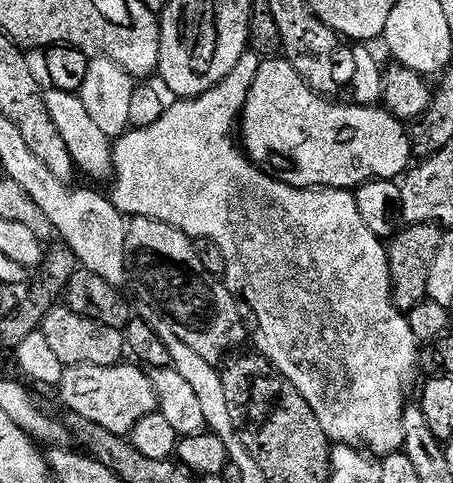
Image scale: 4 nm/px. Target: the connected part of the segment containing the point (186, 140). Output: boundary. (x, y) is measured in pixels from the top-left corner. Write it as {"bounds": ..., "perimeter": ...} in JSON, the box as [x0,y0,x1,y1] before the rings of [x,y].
{"bounds":[110,51,418,459],"perimeter":[[[255,51],[244,53],[242,59],[238,59],[238,67],[234,67],[234,71],[230,71],[230,75],[226,75],[226,79],[218,83],[218,87],[206,91],[200,97],[173,100],[165,108],[162,119],[158,119],[158,123],[145,129],[132,129],[119,138],[112,151],[114,180],[111,182],[113,185],[110,196],[114,207],[118,207],[118,211],[129,218],[149,217],[182,231],[187,237],[199,239],[201,242],[213,241],[219,247],[220,256],[224,259],[223,276],[226,278],[228,290],[233,297],[242,302],[243,308],[250,314],[250,321],[254,326],[254,341],[256,337],[255,352],[266,358],[290,383],[294,383],[302,399],[306,399],[314,415],[318,415],[318,423],[322,423],[322,431],[326,431],[329,442],[359,447],[383,459],[391,453],[401,452],[404,448],[402,423],[406,402],[409,400],[407,399],[408,384],[411,383],[412,376],[418,373],[418,342],[407,316],[392,304],[392,276],[388,251],[385,242],[376,237],[374,231],[366,227],[366,223],[362,223],[362,215],[358,215],[355,192],[346,189],[290,187],[279,181],[277,177],[263,173],[238,144],[238,126],[246,107],[246,99],[250,95],[250,87],[254,87],[254,79],[258,79],[261,60],[261,54]]]}

